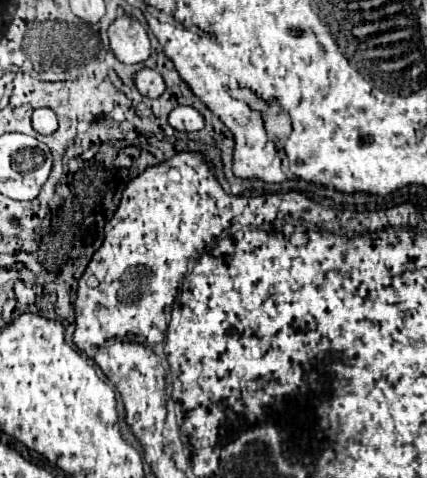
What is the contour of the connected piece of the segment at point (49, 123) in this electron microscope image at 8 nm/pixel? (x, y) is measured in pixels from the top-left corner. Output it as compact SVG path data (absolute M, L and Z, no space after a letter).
M37 108L33 112L33 128L39 134L53 134L57 130L57 116L51 108Z

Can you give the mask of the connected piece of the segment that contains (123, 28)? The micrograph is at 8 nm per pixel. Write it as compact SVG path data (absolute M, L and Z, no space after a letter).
M127 14L109 26L109 40L111 50L123 64L145 62L151 54L151 42L143 24Z

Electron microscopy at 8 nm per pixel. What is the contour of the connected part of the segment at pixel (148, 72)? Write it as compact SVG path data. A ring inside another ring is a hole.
M151 68L139 70L135 86L143 96L149 96L149 98L159 98L165 92L165 82L163 82L161 74Z

